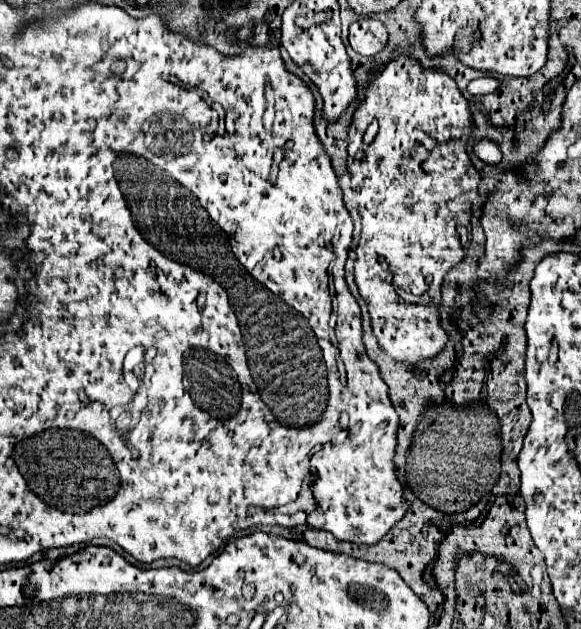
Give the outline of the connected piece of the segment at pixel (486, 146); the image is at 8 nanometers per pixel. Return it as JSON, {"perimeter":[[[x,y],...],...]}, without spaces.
{"perimeter":[[[488,139],[480,141],[480,143],[474,147],[474,153],[476,153],[482,161],[486,161],[486,163],[490,163],[490,165],[498,165],[500,159],[502,159],[502,153],[500,153],[498,145],[492,143],[492,141],[488,141]]]}

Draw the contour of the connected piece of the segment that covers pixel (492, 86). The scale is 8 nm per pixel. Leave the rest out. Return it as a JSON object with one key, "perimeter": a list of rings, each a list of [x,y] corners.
{"perimeter":[[[482,77],[482,79],[474,79],[468,83],[468,91],[476,97],[482,97],[482,95],[488,95],[488,93],[494,93],[498,89],[498,81],[494,77]]]}

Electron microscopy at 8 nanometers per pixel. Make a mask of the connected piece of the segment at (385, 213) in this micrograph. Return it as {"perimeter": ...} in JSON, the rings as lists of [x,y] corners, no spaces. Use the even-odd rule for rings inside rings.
{"perimeter":[[[396,53],[384,67],[370,73],[370,85],[366,87],[364,99],[356,109],[348,129],[346,167],[352,177],[352,185],[356,185],[358,211],[362,215],[362,235],[356,249],[358,259],[354,263],[354,281],[360,295],[368,303],[372,331],[380,347],[386,355],[400,363],[418,365],[420,361],[432,361],[448,343],[448,333],[440,327],[438,315],[440,291],[444,275],[466,255],[460,243],[458,227],[470,221],[480,183],[480,173],[472,165],[466,151],[470,133],[470,103],[456,87],[456,81],[440,69],[422,67],[406,53]],[[374,117],[378,119],[380,129],[372,145],[364,147],[362,137]],[[422,133],[434,139],[434,143],[422,143]]]}

